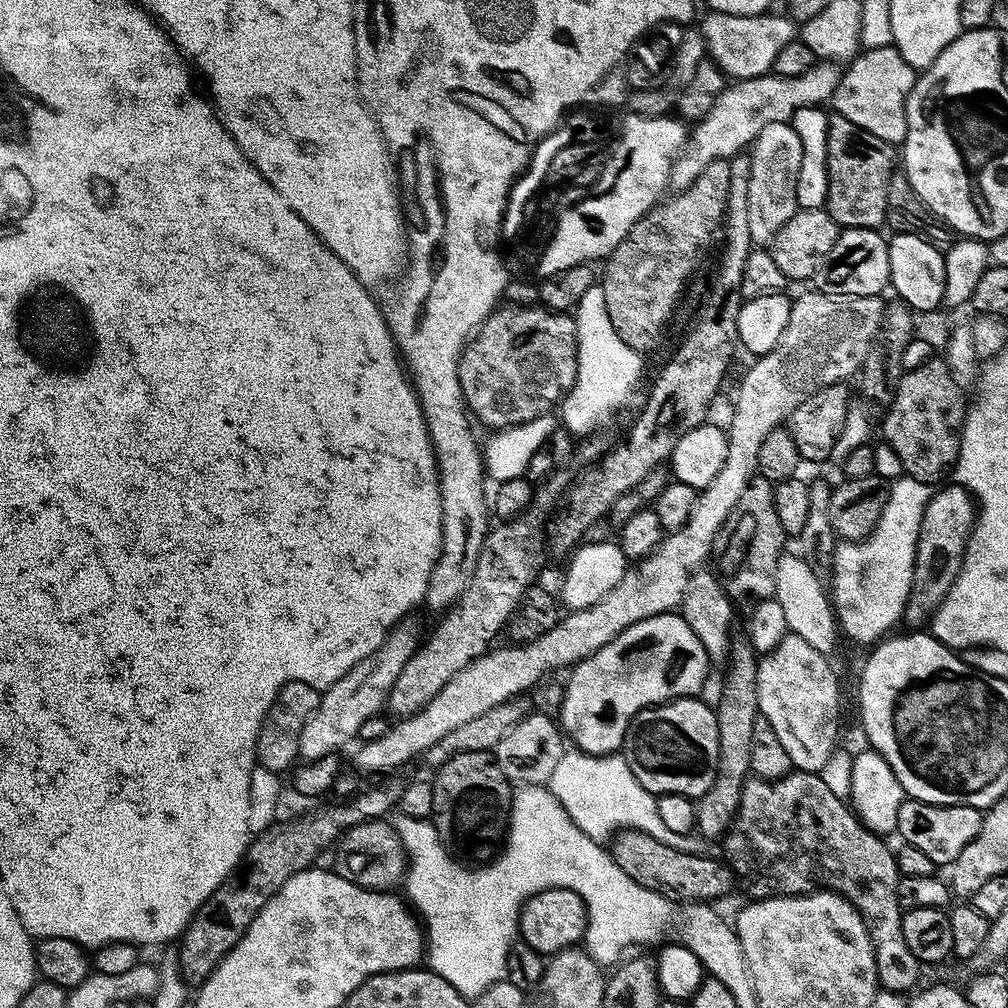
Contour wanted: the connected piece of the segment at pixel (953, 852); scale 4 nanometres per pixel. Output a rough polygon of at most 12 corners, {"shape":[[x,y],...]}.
{"shape":[[905,798],[896,832],[951,866],[984,816],[968,802]]}

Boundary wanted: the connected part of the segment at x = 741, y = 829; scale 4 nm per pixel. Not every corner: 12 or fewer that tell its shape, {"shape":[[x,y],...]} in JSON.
{"shape":[[815,772],[749,778],[722,837],[752,900],[846,897],[911,993],[901,869]]}

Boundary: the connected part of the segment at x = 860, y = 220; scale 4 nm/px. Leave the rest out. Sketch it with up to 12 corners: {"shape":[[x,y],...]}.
{"shape":[[828,117],[828,197],[841,229],[883,229],[897,149]]}

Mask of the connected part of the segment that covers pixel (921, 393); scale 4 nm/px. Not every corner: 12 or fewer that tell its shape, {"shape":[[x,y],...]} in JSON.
{"shape":[[909,368],[883,439],[907,475],[934,486],[956,460],[966,402]]}

